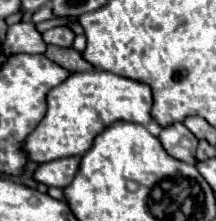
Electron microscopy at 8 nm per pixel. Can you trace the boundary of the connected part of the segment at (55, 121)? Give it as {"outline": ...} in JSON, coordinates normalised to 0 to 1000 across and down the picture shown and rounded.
{"outline":[[[347,326],[218,425],[218,507],[171,579],[116,624],[106,679],[144,733],[199,742],[310,706],[394,697],[431,624],[505,561],[579,543],[681,570],[699,552],[699,398],[681,380],[514,335],[514,326]]]}

